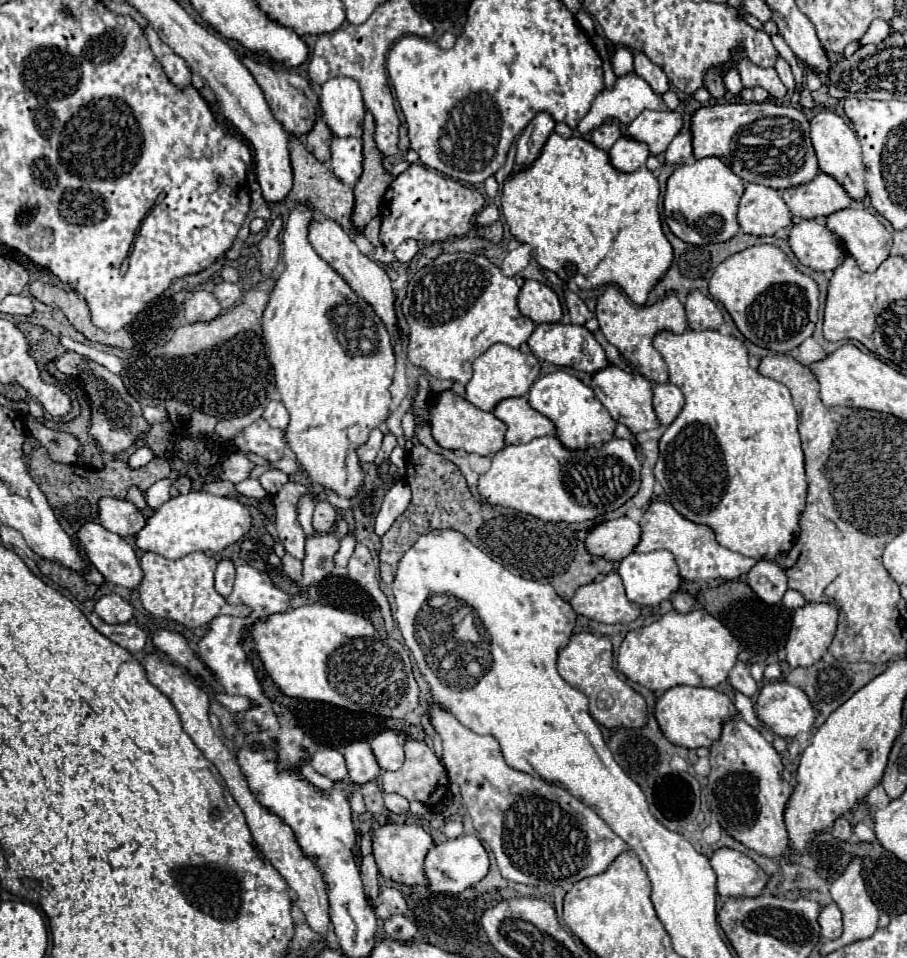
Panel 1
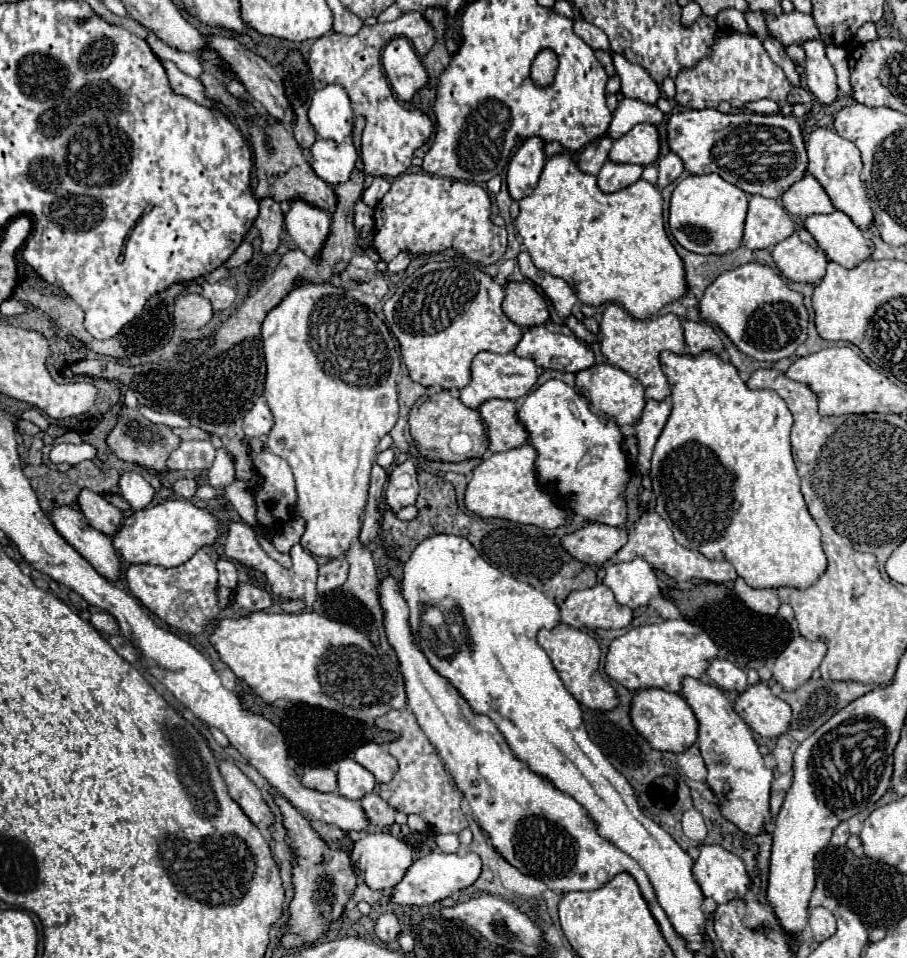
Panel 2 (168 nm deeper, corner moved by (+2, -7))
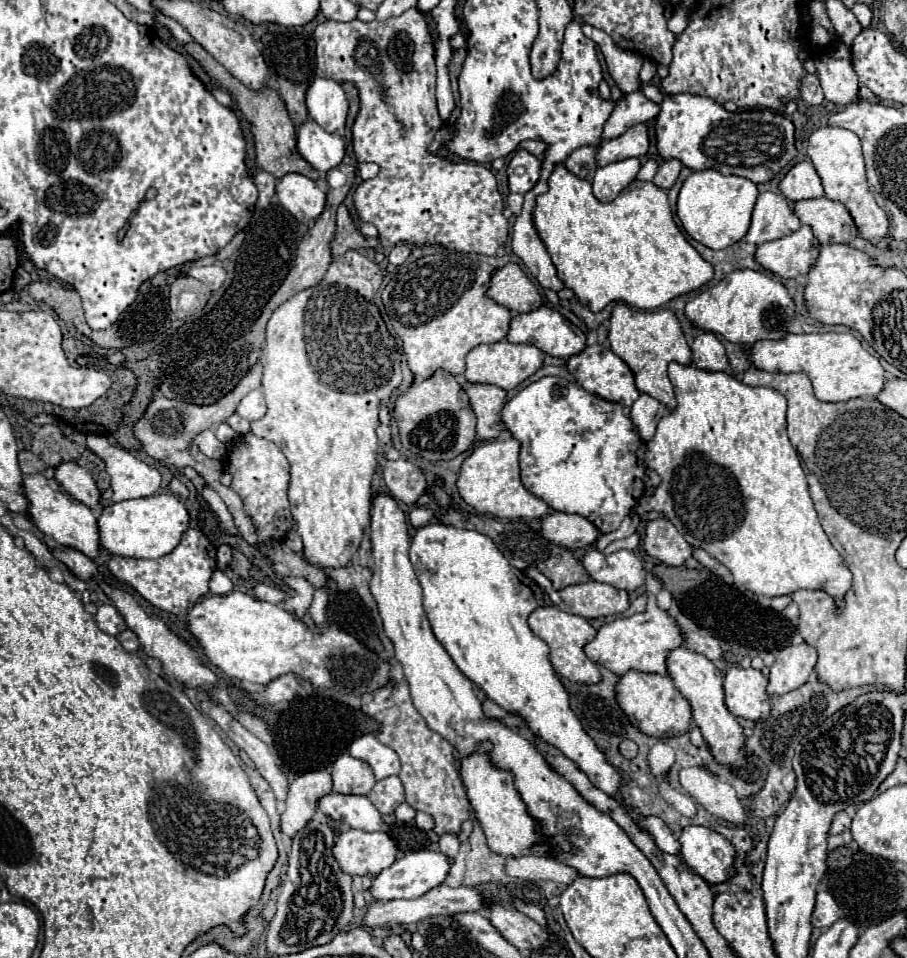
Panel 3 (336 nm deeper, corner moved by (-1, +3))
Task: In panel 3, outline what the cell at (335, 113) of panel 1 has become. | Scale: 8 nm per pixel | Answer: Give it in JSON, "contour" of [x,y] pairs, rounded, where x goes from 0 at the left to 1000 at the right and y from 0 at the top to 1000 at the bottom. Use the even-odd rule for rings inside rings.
{"contour":[[[347,81],[338,94],[338,115],[358,138],[378,138],[385,111],[376,88],[361,81]]]}

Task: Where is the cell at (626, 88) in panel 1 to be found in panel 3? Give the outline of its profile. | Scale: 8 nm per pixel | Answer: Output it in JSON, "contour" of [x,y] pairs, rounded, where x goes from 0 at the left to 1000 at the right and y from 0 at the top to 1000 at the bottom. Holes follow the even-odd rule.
{"contour":[[[707,96],[689,98],[676,113],[674,121],[665,132],[665,146],[685,142],[691,134],[720,125],[727,119],[727,109],[713,104]]]}

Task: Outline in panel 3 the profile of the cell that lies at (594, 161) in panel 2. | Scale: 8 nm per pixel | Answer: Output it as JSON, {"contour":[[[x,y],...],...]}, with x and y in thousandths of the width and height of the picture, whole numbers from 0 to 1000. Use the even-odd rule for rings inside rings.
{"contour":[[[643,152],[643,154],[634,157],[634,159],[625,165],[623,175],[625,175],[627,180],[632,180],[634,184],[652,190],[656,177],[658,177],[658,173],[656,173],[656,159],[658,159],[658,154],[654,154],[654,152]]]}

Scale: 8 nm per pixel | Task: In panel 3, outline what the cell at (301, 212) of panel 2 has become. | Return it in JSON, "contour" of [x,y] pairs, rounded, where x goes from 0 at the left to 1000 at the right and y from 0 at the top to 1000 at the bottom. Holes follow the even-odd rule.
{"contour":[[[327,180],[308,186],[303,203],[310,215],[330,232],[343,232],[352,228],[358,215],[358,200],[350,194],[350,190]]]}

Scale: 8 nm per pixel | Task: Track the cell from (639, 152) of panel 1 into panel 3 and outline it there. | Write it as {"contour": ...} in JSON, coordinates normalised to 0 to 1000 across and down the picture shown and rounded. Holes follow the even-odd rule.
{"contour":[[[702,165],[682,167],[660,175],[654,186],[654,205],[667,213],[676,211],[700,188],[705,175],[707,171]]]}

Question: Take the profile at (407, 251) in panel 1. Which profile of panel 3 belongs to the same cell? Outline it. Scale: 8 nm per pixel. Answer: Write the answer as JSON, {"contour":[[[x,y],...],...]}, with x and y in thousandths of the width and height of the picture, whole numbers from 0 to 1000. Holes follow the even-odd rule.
{"contour":[[[438,255],[429,265],[427,265],[427,271],[431,273],[431,276],[436,276],[436,278],[440,278],[440,276],[444,276],[447,271],[449,271],[449,267],[451,267],[451,257],[449,255]]]}

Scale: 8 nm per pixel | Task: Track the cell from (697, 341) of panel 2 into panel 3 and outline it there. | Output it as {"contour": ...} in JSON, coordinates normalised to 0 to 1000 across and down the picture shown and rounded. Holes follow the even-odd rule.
{"contour":[[[775,347],[773,351],[768,351],[762,361],[762,367],[764,367],[764,380],[771,386],[779,386],[779,388],[802,386],[802,370],[797,359],[788,353],[788,349]]]}

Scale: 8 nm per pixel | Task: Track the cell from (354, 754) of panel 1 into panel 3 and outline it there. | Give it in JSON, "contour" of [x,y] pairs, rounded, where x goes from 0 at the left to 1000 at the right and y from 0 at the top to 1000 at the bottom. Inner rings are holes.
{"contour":[[[378,787],[367,797],[367,827],[369,829],[400,829],[405,831],[413,818],[409,800],[385,787]]]}

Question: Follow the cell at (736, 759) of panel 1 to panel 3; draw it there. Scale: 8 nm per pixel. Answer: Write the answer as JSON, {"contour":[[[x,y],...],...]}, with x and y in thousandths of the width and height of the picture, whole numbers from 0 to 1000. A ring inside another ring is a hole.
{"contour":[[[749,674],[735,683],[735,701],[744,718],[760,731],[762,741],[764,741],[764,752],[771,758],[777,775],[782,777],[788,793],[795,797],[815,802],[815,810],[824,812],[826,802],[824,802],[821,783],[819,783],[821,768],[813,749],[802,741],[797,733],[797,701],[782,687],[764,678],[757,678],[755,674]]]}

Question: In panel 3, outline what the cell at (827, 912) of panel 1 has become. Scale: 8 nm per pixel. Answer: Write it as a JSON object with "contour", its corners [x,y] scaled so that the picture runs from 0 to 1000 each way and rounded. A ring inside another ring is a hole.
{"contour":[[[903,929],[894,965],[901,967],[901,969],[914,969],[923,960],[925,960],[925,946],[923,946],[923,942],[918,939],[918,935],[914,931]]]}

